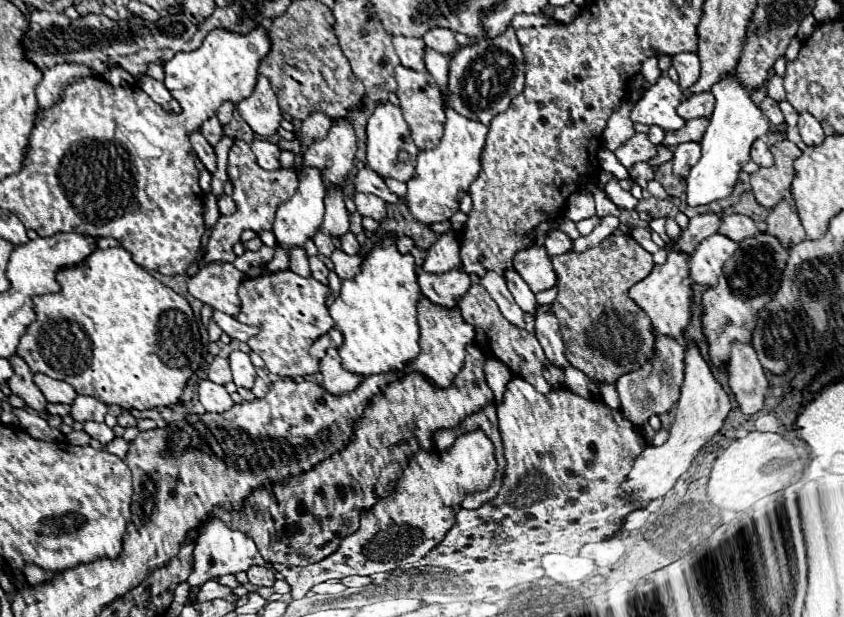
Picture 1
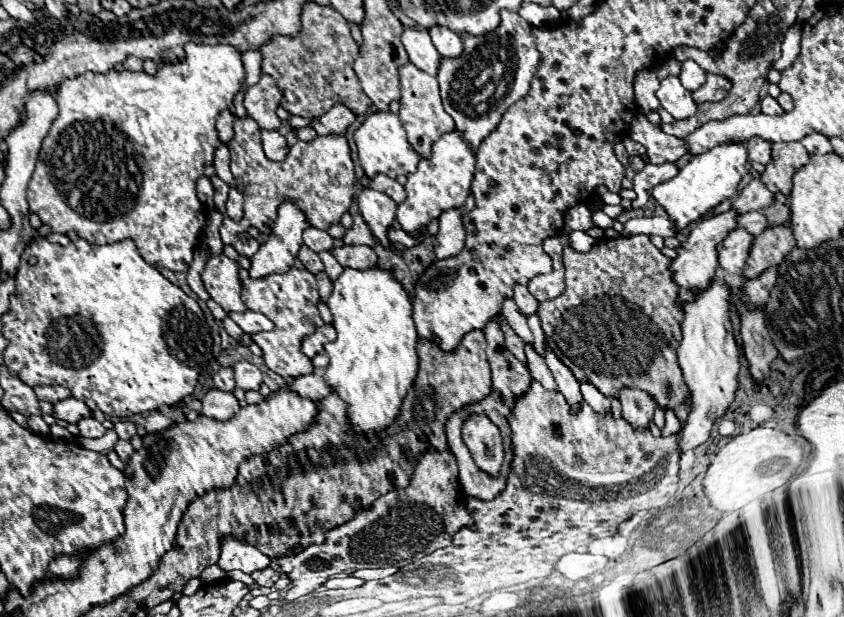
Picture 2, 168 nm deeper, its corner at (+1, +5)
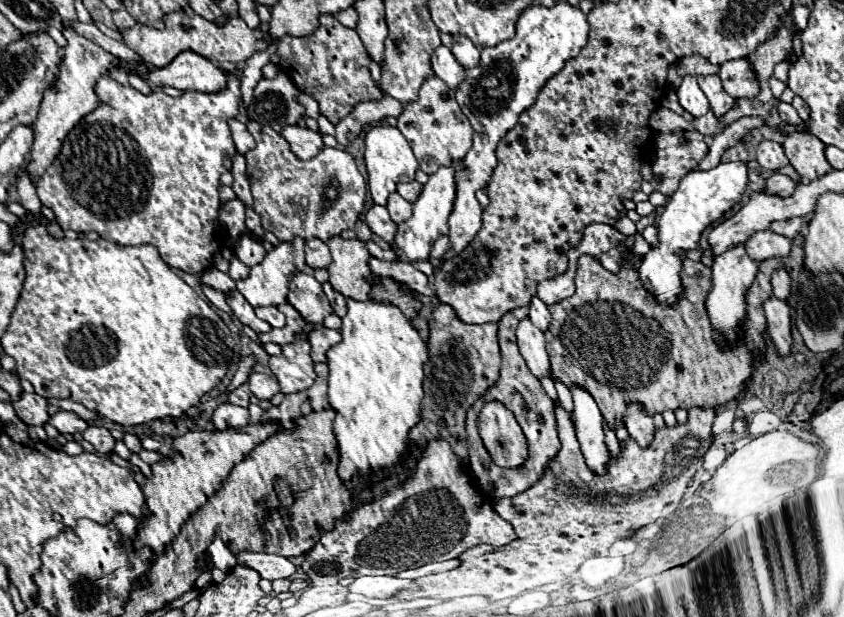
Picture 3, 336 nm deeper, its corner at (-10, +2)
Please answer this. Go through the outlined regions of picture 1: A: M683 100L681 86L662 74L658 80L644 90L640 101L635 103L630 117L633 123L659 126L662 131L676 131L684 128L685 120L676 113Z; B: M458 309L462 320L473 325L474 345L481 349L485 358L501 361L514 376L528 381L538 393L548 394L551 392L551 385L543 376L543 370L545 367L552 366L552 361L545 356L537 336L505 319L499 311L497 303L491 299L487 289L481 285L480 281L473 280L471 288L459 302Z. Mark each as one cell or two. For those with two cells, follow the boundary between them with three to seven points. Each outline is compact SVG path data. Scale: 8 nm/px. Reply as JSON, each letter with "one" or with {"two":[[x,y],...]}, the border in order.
{"A":"one","B":"one"}

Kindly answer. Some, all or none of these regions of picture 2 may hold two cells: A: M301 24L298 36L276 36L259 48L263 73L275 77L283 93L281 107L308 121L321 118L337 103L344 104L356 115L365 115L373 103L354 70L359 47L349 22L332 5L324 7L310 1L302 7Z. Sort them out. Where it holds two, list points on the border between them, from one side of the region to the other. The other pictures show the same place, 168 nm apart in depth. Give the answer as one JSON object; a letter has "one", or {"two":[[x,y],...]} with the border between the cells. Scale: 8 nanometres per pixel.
{"A":"one"}

